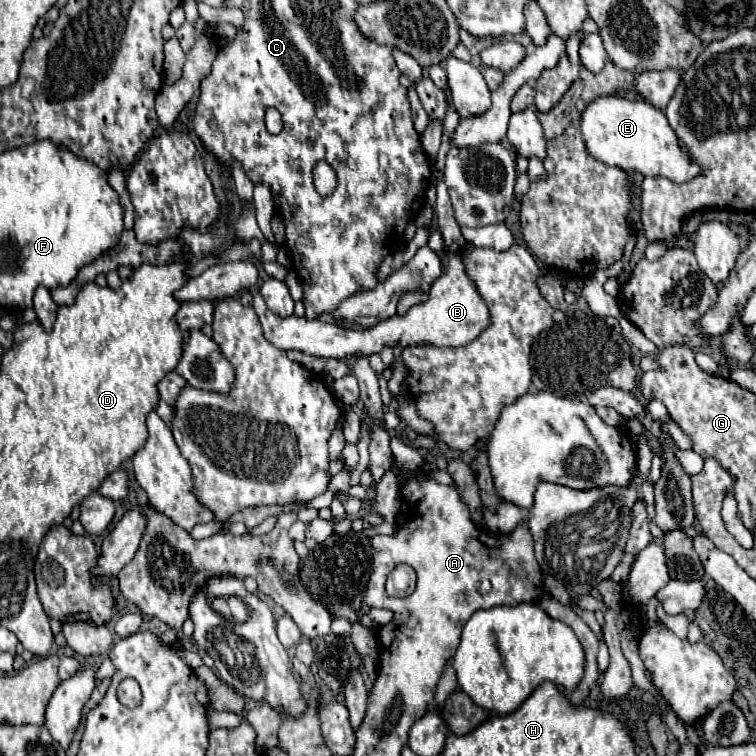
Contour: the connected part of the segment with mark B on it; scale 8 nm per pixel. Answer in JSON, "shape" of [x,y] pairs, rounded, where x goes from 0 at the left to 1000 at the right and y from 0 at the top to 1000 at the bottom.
{"shape":[[[598,337],[593,358],[579,366],[569,380],[569,396],[548,403],[537,417],[521,417],[519,422],[503,425],[500,430],[479,438],[479,435],[455,435],[447,430],[426,427],[421,422],[405,422],[405,419],[365,419],[360,411],[354,411],[349,396],[344,388],[336,390],[336,411],[344,422],[349,446],[362,454],[362,459],[373,464],[399,464],[415,472],[442,472],[455,475],[466,470],[492,470],[503,467],[508,456],[577,456],[577,459],[611,459],[622,451],[627,451],[648,427],[648,414],[632,390],[627,374],[616,366],[614,351],[608,345],[608,337]]]}

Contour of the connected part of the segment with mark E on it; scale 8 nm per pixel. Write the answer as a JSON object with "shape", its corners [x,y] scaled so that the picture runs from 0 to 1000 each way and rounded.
{"shape":[[[788,128],[767,149],[767,173],[775,197],[791,213],[825,226],[844,226],[849,231],[873,231],[892,242],[907,242],[926,229],[923,218],[915,218],[907,197],[899,194],[881,152],[865,144],[854,134],[836,134],[825,128]]]}

